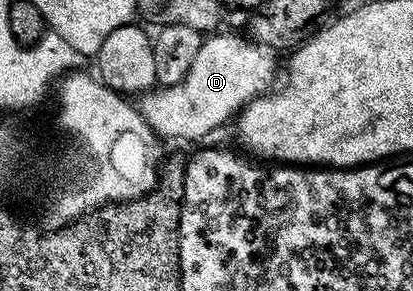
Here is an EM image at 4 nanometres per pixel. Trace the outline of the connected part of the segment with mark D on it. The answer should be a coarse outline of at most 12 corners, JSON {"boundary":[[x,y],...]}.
{"boundary":[[211,33],[182,82],[141,95],[163,139],[205,140],[280,70],[275,51]]}

